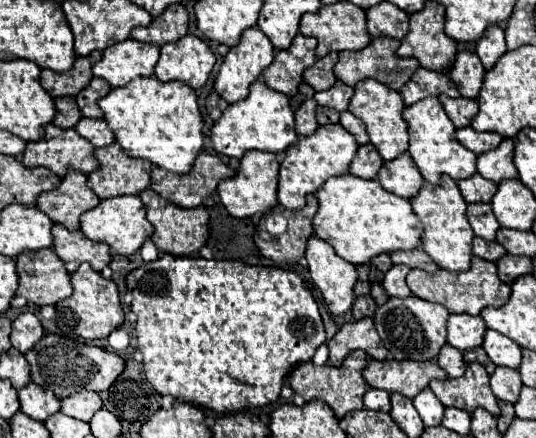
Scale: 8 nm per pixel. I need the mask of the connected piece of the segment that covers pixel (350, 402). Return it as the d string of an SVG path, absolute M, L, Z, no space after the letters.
M353 350L343 360L341 366L327 366L327 364L325 366L315 366L313 362L305 362L305 364L299 364L297 368L291 370L289 384L295 390L295 394L303 396L305 402L309 402L313 398L319 398L333 408L337 418L343 418L347 412L363 408L363 394L367 390L367 384L361 376L361 370L365 368L365 364L367 364L367 354L361 352L361 350Z

